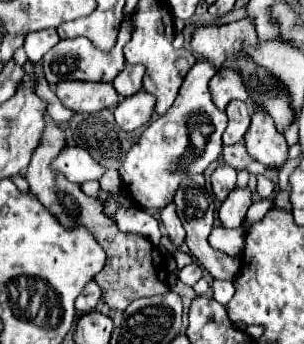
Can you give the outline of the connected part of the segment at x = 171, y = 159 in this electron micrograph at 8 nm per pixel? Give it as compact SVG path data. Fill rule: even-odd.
M207 59L197 61L191 71L185 75L181 91L173 107L163 115L153 119L139 141L127 153L119 173L123 179L125 193L143 209L161 209L165 207L185 177L203 173L221 153L221 135L227 127L225 111L217 109L207 85L217 73L213 63Z

